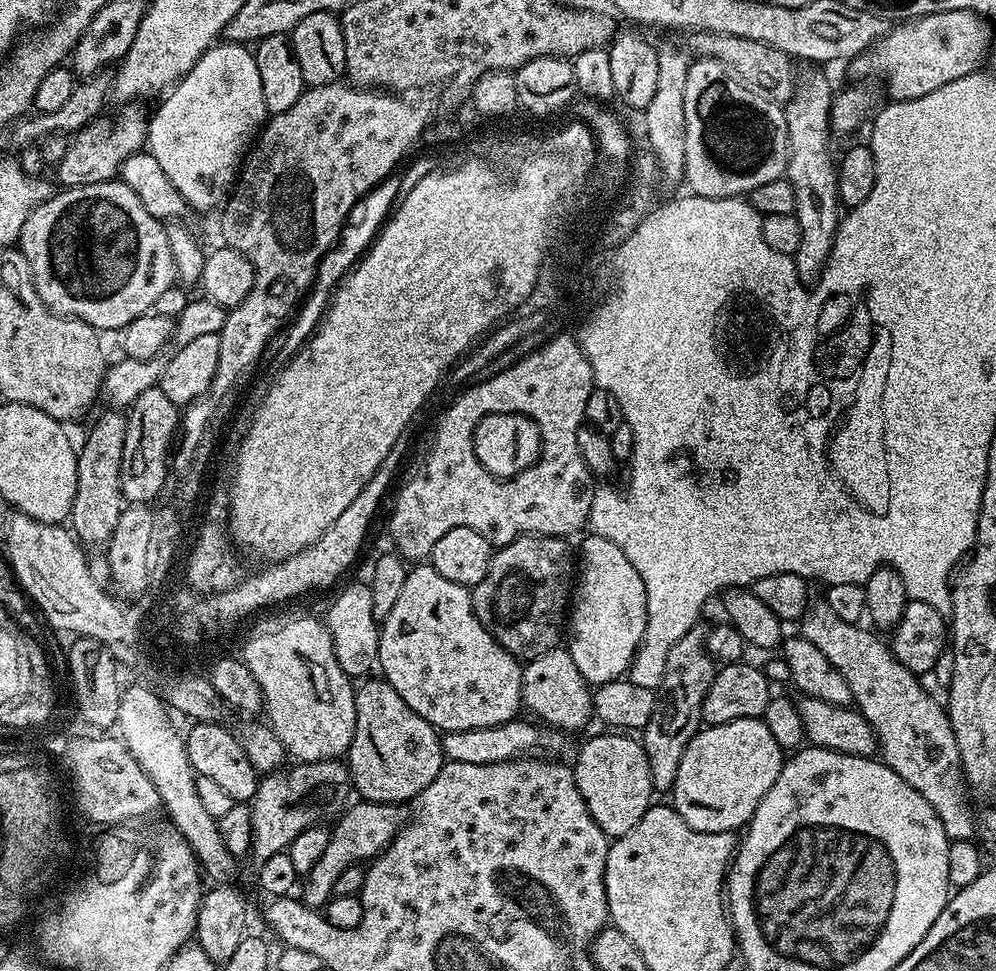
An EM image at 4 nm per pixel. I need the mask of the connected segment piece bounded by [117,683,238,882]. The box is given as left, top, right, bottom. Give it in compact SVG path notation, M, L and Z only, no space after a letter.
M133 683L128 687L120 693L121 708L117 716L119 739L124 741L128 753L136 759L138 766L146 770L150 782L154 782L154 790L158 790L163 811L168 811L167 819L190 846L196 856L196 863L207 875L209 872L216 879L213 881L231 881L228 879L235 874L238 860L230 854L230 850L226 850L226 842L222 842L217 817L210 815L206 806L202 806L202 798L198 798L197 773L188 760L185 737L170 724L168 708L153 689L152 693L143 683Z

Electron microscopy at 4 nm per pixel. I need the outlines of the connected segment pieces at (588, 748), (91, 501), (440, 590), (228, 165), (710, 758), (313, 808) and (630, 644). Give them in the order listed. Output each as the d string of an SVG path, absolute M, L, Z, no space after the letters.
M628 734L608 735L612 736L596 736L581 746L574 771L576 785L594 822L608 837L615 838L638 826L642 814L654 803L654 789L643 743Z
M118 410L107 411L95 422L77 453L78 486L72 503L70 526L76 538L87 547L101 547L108 542L124 509L120 472L127 417Z
M420 562L409 571L406 578L406 586L402 586L402 595L398 597L398 602L394 605L394 610L390 610L390 614L379 625L380 629L380 655L378 657L378 668L381 668L383 679L387 680L390 686L394 686L394 690L398 690L402 702L406 702L406 706L410 706L410 710L414 710L414 714L418 714L422 718L426 718L426 722L430 722L441 733L470 731L475 728L497 727L502 723L508 723L517 719L518 713L522 708L522 664L516 657L503 648L493 636L486 630L486 626L482 626L482 622L474 614L474 606L472 605L472 593L469 589L463 588L458 582L450 582L450 578L442 578L442 574L438 574L438 570L434 570L431 563Z
M231 42L213 44L205 50L202 58L198 58L193 68L176 81L160 102L160 109L151 113L148 122L147 151L158 158L158 166L162 166L166 178L174 182L189 209L212 208L216 203L219 205L231 193L250 145L270 116L266 98L262 98L262 74L258 74L258 62L253 49Z
M742 718L725 724L709 724L701 727L695 738L686 746L682 762L678 762L678 778L674 778L670 793L671 807L690 826L699 832L736 832L751 820L758 802L774 786L778 774L784 769L785 749L774 742L770 730L766 730L763 719Z
M323 760L309 764L296 762L291 766L267 773L257 783L256 793L252 795L250 801L252 810L250 856L251 859L256 859L256 862L274 858L274 854L287 850L294 842L294 838L302 834L302 830L317 827L323 821L320 819L327 812L334 811L335 813L349 799L347 796L348 792L350 796L350 777L347 763L340 760Z
M595 534L585 535L584 538L580 548L578 544L578 575L570 600L570 631L566 636L566 651L570 658L574 658L578 674L582 674L589 685L599 686L621 679L640 649L648 621L646 586L642 586L638 570L634 570L630 558L622 554L614 541Z

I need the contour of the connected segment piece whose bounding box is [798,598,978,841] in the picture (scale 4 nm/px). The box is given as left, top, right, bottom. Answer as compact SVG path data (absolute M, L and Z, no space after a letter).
M813 599L809 603L807 612L804 613L804 619L799 621L798 632L806 638L821 652L826 654L826 658L846 678L846 686L850 686L852 695L852 704L870 722L870 726L876 735L879 755L890 770L894 770L938 814L938 822L942 822L942 830L946 830L949 841L954 840L972 840L978 832L978 820L968 806L969 789L966 787L963 771L960 767L960 755L958 754L958 742L954 738L952 723L948 717L945 705L940 704L920 685L921 677L917 673L906 670L902 662L892 653L891 647L884 644L875 636L877 633L871 627L864 628L860 624L851 624L842 622L834 610L830 610L827 599Z

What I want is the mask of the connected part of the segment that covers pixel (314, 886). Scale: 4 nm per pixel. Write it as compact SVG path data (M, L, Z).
M360 800L355 803L349 803L339 813L339 816L341 815L340 821L334 826L331 825L326 850L323 851L322 858L318 858L318 862L314 862L314 866L303 877L304 894L302 894L302 901L310 909L323 909L324 905L332 899L334 882L338 882L342 870L355 868L365 862L375 860L388 847L390 841L400 833L402 816L400 820L401 809L397 805L375 804L369 800Z

